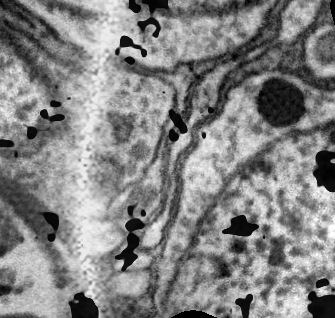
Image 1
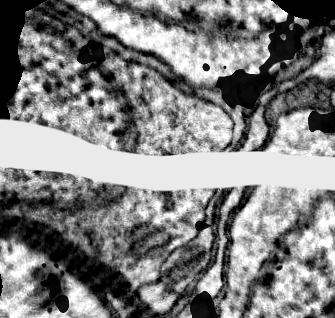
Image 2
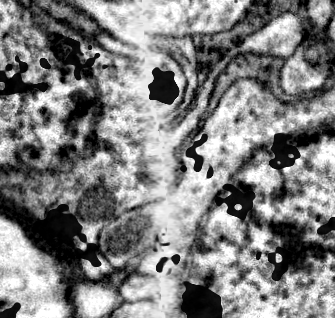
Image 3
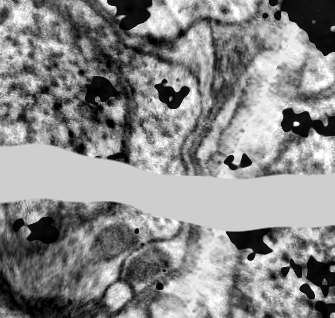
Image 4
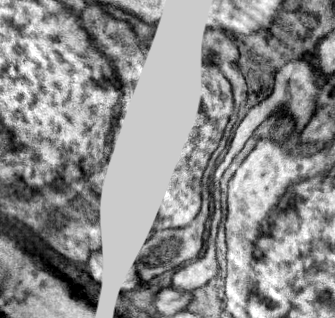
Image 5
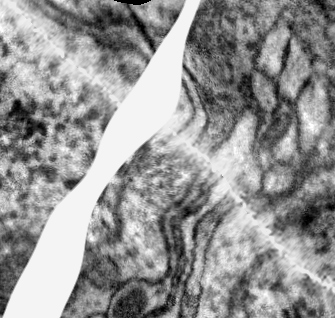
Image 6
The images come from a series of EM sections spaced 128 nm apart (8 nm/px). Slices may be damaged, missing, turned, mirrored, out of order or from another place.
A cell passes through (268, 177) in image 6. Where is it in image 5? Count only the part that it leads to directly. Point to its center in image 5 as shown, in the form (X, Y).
(323, 127)

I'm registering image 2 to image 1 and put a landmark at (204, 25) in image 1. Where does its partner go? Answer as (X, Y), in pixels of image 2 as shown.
(250, 52)

